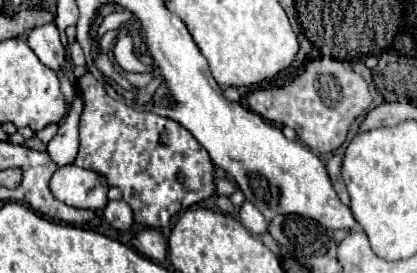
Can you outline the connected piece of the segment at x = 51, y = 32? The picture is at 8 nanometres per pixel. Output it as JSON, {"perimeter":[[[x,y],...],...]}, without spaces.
{"perimeter":[[[54,23],[32,29],[28,35],[28,45],[46,67],[52,67],[54,71],[64,67],[64,47],[60,41],[60,31]]]}

